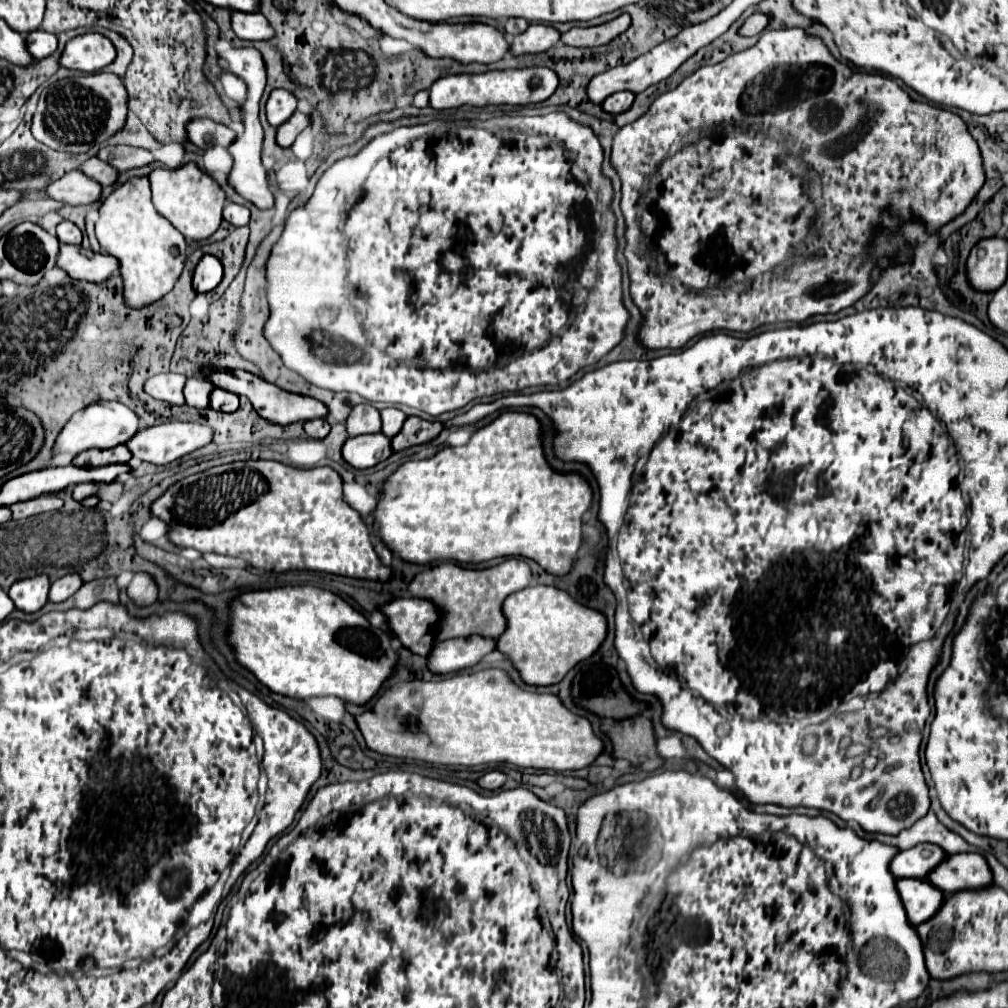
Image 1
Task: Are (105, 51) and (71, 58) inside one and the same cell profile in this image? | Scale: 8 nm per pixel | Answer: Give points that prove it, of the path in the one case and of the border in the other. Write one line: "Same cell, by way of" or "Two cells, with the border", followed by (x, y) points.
Same cell, by way of (88, 57)

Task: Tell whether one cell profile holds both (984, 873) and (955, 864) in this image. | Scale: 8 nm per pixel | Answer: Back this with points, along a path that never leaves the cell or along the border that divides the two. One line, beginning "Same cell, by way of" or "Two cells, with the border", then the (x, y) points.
Same cell, by way of (982, 867)

